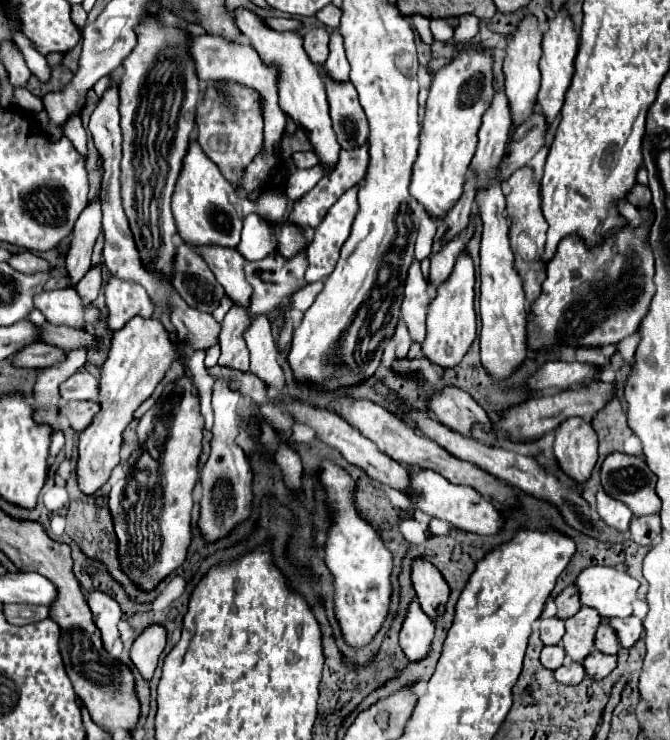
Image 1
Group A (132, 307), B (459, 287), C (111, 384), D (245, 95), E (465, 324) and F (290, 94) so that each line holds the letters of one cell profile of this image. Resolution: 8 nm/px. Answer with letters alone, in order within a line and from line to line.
A
B E
C
D
F

